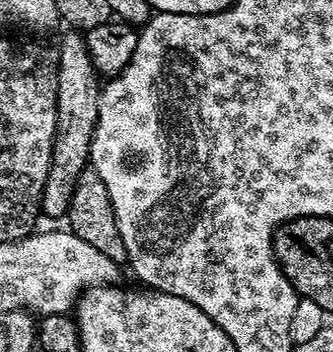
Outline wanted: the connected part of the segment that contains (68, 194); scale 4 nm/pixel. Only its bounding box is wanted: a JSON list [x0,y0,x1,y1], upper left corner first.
[42,30,102,217]

